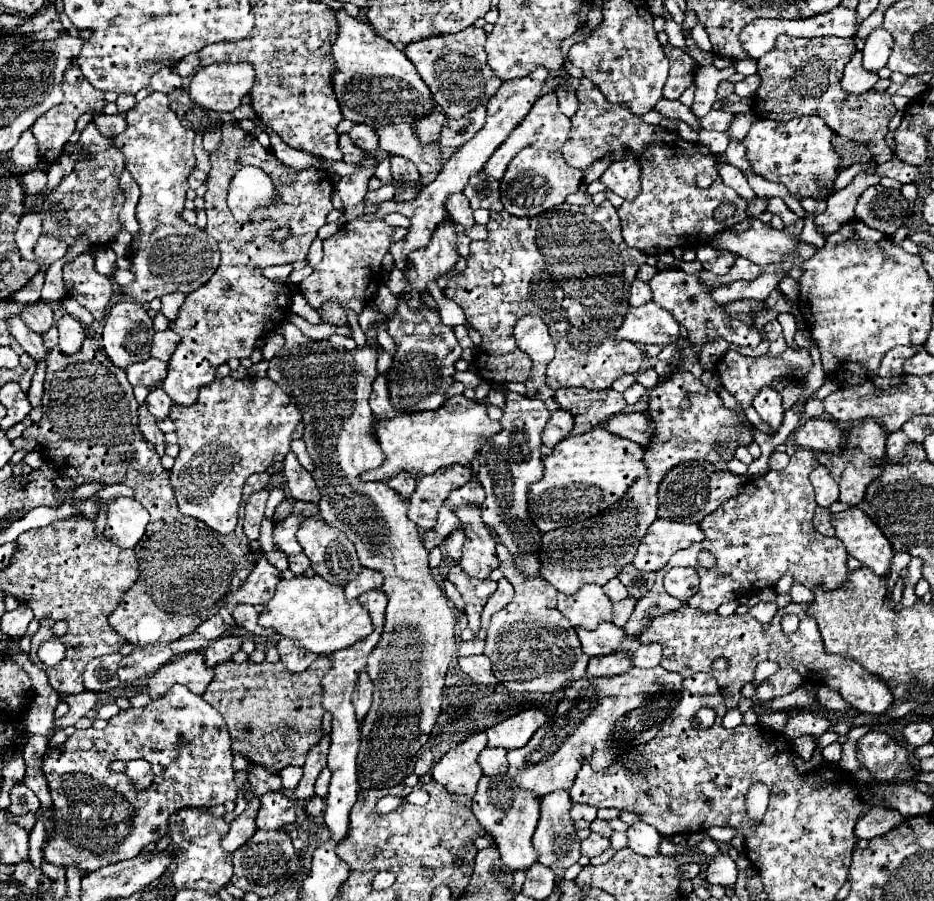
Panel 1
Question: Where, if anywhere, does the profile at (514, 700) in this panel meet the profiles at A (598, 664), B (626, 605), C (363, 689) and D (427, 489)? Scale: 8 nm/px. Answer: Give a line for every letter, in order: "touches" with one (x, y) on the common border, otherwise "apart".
A: apart
B: apart
C: touches (372, 693)
D: touches (409, 517)

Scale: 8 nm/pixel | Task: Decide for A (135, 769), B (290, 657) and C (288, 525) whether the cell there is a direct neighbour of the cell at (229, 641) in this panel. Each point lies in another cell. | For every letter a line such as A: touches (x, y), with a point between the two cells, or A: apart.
A: apart
B: apart
C: apart

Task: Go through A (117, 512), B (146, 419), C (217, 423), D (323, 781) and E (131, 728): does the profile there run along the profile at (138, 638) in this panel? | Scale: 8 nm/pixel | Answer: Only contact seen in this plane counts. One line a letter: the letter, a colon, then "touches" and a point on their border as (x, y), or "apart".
A: touches (144, 507)
B: touches (140, 430)
C: touches (192, 516)
D: apart
E: apart

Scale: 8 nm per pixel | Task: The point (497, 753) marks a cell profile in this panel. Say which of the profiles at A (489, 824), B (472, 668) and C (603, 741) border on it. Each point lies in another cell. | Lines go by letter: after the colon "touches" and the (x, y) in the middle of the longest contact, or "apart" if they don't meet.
A: touches (494, 774)
B: apart
C: touches (507, 761)

